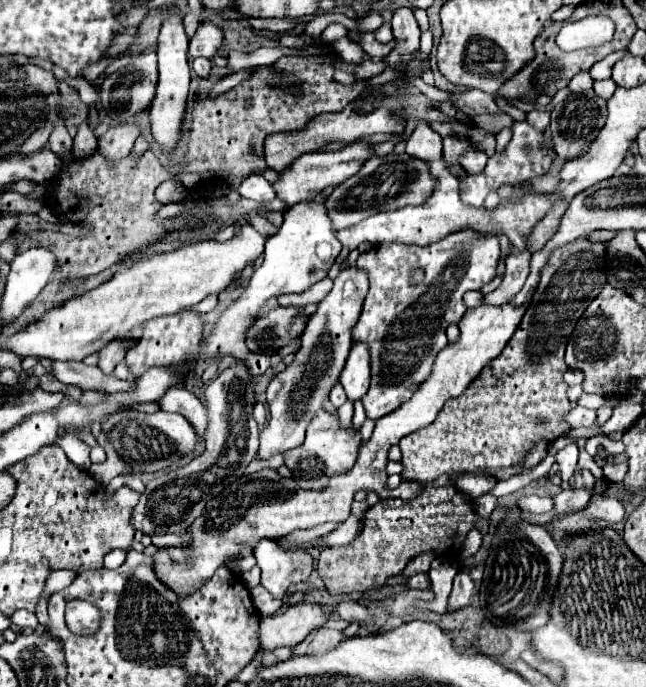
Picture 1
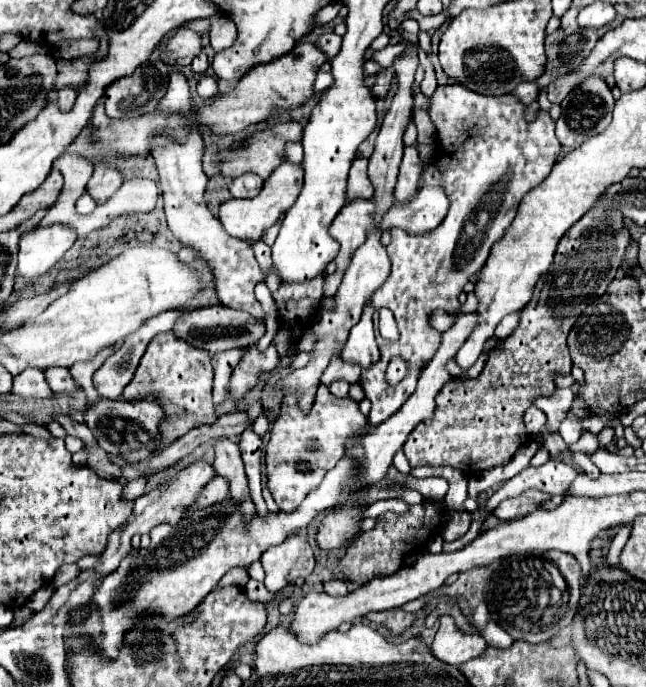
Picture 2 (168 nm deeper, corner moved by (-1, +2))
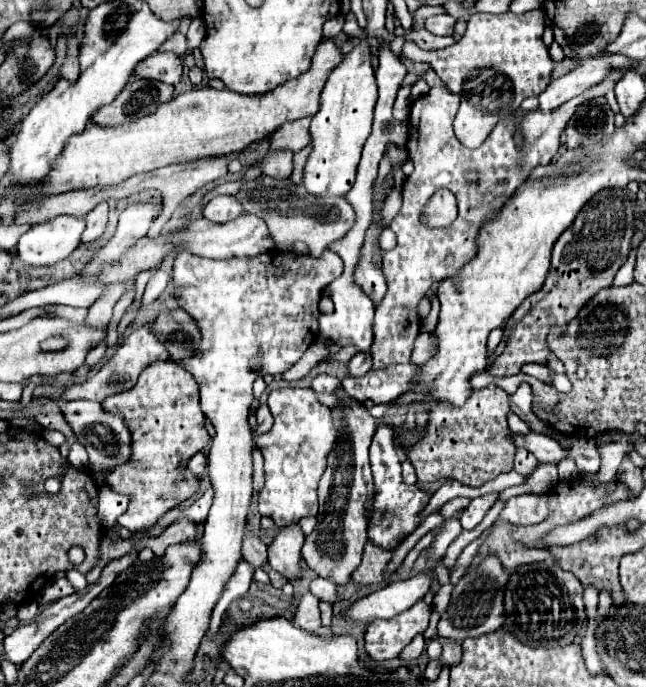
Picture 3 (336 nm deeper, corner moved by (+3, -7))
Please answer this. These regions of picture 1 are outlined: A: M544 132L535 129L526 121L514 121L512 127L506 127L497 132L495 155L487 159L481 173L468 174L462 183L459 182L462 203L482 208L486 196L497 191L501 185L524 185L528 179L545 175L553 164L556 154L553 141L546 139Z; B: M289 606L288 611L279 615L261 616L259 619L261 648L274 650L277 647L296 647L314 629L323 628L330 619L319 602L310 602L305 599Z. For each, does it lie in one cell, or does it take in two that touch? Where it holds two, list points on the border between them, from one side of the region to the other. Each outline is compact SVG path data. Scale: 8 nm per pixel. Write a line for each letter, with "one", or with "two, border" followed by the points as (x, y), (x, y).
A: two, border (511, 127), (509, 141), (495, 155)
B: one

